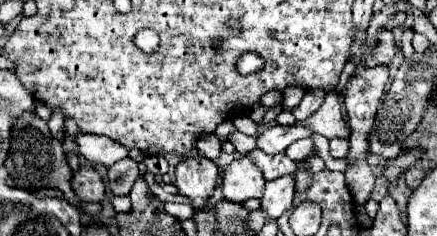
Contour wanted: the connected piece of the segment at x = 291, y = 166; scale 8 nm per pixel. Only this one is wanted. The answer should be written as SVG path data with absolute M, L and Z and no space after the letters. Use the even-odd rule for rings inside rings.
M253 150L249 156L259 164L265 180L277 180L281 176L295 176L295 172L297 172L297 164L287 154L269 156L265 152Z

